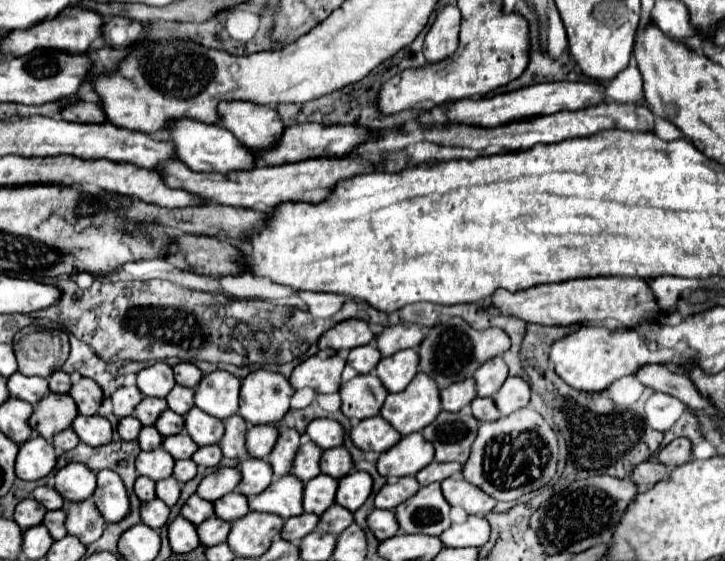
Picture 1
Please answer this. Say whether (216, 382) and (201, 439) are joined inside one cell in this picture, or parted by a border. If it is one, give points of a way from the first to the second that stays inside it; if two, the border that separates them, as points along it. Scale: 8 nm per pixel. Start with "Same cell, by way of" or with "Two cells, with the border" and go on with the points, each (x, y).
Two cells, with the border (195, 407), (200, 408), (200, 410), (203, 410), (208, 414), (211, 414), (212, 416), (214, 416), (214, 418), (219, 418), (220, 420), (225, 421)

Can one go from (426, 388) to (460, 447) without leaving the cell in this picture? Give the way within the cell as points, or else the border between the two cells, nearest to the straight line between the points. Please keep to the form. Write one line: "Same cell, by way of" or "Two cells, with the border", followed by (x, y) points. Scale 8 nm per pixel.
Two cells, with the border (421, 431), (426, 426), (429, 426), (429, 423), (434, 422), (434, 420), (436, 420), (436, 418), (440, 415), (440, 412), (443, 411)

